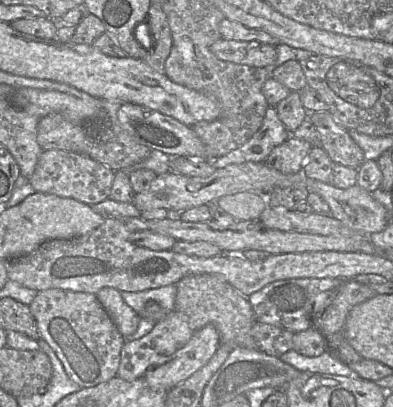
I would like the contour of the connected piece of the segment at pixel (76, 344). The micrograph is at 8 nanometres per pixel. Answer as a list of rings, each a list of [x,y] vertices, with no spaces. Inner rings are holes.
[[[51,288],[39,291],[29,307],[40,337],[55,352],[72,381],[87,388],[118,376],[120,354],[126,338],[95,294]]]

